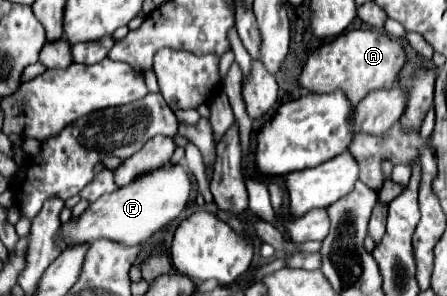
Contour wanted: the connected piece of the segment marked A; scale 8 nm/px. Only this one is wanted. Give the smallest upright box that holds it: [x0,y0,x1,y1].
[298,29,406,107]

